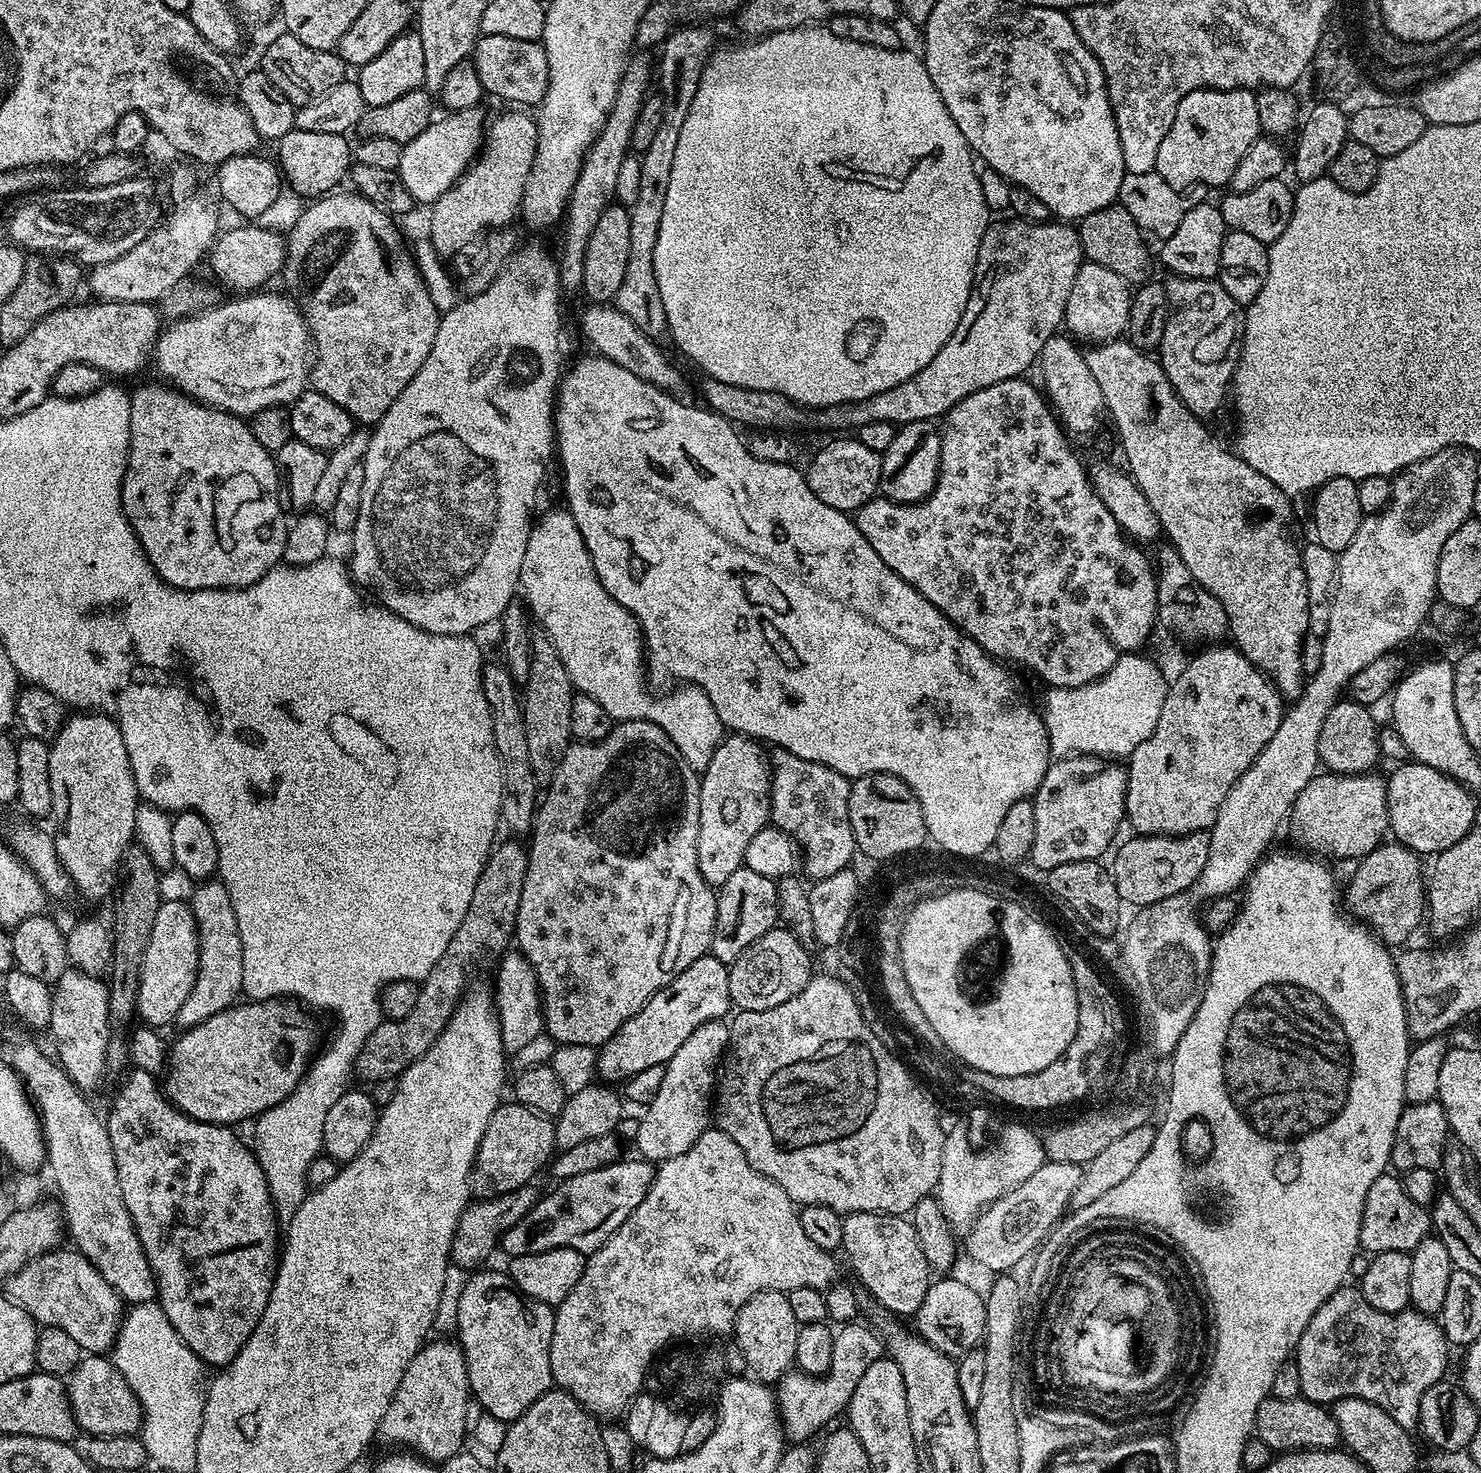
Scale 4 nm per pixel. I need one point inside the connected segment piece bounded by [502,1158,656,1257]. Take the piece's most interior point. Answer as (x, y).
(582, 1213)

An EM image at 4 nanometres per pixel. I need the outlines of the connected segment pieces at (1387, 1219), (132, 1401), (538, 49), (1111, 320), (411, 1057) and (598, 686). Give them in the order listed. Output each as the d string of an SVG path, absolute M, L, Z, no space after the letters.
M1396 1174L1379 1176L1366 1194L1364 1217L1360 1227L1360 1248L1365 1253L1406 1252L1412 1253L1430 1235L1430 1212L1417 1204L1404 1189L1403 1179Z
M88 1354L81 1359L79 1366L67 1377L68 1401L76 1419L76 1427L89 1437L126 1434L135 1436L144 1423L144 1411L140 1409L134 1390L126 1378L104 1354Z
M502 34L481 35L472 49L470 57L473 66L478 70L478 78L482 81L485 93L489 97L497 96L500 100L509 100L512 106L540 105L546 94L546 86L550 86L550 62L546 62L546 50L543 43L522 38L505 38Z
M1087 262L1081 264L1078 278L1074 278L1074 290L1070 290L1070 298L1064 311L1064 324L1069 328L1067 331L1081 341L1103 342L1121 339L1128 330L1132 293L1130 285L1118 278L1114 270L1106 270L1106 266Z
M508 839L512 840L506 841L505 844L497 843L493 847L492 853L489 854L486 866L478 878L478 886L474 886L474 898L470 898L470 910L466 914L466 918L462 918L462 926L458 926L454 938L450 938L450 946L446 946L446 954L442 954L442 958L438 958L438 962L434 962L430 974L425 976L420 984L418 1002L415 1003L413 1012L406 1018L385 1019L376 1027L374 1034L370 1034L370 1038L366 1038L360 1056L356 1059L355 1075L359 1079L361 1076L368 1082L375 1082L380 1079L396 1078L400 1073L405 1072L414 1061L423 1058L426 1050L430 1050L430 1046L440 1037L442 1030L450 1022L454 1010L459 1006L469 987L468 979L479 970L480 964L488 964L493 959L492 964L509 947L509 929L508 932L504 929L504 924L496 917L496 912L508 912L508 916L512 918L518 914L518 902L522 898L522 882L526 878L528 869L528 850L523 843L520 845L516 841L519 839Z
M567 507L552 508L544 517L533 523L530 538L527 539L526 553L522 558L519 591L524 592L523 599L530 609L531 615L544 627L547 640L558 650L558 658L562 658L562 666L566 666L566 674L570 674L572 687L579 695L594 698L594 702L602 705L602 710L614 722L621 720L649 720L656 724L678 746L678 750L686 758L688 765L698 774L703 774L710 758L714 758L714 750L726 735L722 718L718 718L718 710L714 710L714 702L701 688L680 686L677 692L666 696L651 696L649 681L646 679L646 649L644 633L640 624L626 606L614 602L610 594L602 586L598 574L594 570L594 562L590 559L590 550L586 550L586 542L582 538L582 530L578 530L572 513Z

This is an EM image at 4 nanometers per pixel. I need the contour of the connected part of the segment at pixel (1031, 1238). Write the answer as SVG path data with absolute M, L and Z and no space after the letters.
M1045 1162L1026 1182L1010 1190L985 1208L967 1229L967 1255L982 1262L996 1274L1011 1273L1016 1262L1035 1253L1048 1235L1069 1211L1072 1195L1078 1190L1082 1175L1079 1164Z

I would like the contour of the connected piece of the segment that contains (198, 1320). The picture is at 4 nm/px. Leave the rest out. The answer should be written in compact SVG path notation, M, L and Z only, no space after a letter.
M133 1067L123 1077L120 1093L112 1100L112 1109L106 1115L110 1146L114 1150L114 1158L118 1166L118 1186L122 1186L122 1202L126 1202L126 1210L130 1210L130 1218L136 1227L138 1238L142 1242L142 1250L150 1262L152 1276L156 1279L156 1300L160 1308L170 1318L170 1326L178 1330L178 1338L198 1354L205 1365L223 1366L236 1357L238 1350L246 1346L246 1338L254 1334L254 1326L262 1318L262 1310L266 1310L266 1302L270 1298L270 1290L276 1281L276 1266L278 1263L278 1245L282 1240L282 1228L276 1219L276 1206L272 1204L272 1195L264 1177L260 1161L256 1159L255 1151L248 1148L235 1136L231 1127L222 1124L207 1124L191 1120L172 1105L164 1095L157 1077L153 1073Z

